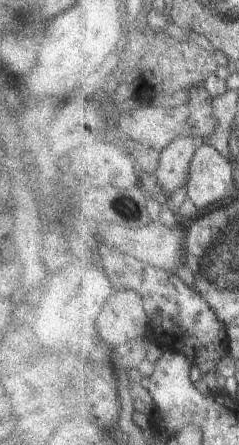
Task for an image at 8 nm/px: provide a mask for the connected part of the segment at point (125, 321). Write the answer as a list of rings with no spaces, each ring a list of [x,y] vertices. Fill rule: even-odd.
[[[133,288],[118,290],[102,311],[100,335],[111,345],[124,345],[134,337],[146,335],[148,315],[143,296],[138,291]]]

